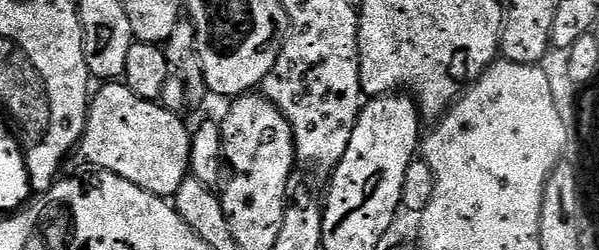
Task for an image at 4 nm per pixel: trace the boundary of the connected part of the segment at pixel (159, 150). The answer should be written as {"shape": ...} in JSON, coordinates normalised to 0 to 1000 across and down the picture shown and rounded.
{"shape":[[[180,328],[167,372],[152,388],[147,424],[147,480],[137,504],[137,580],[140,624],[155,656],[155,676],[197,696],[210,728],[224,728],[254,784],[292,788],[304,728],[317,704],[317,600],[321,596],[321,528],[301,484],[292,448],[277,440],[272,416],[257,400],[230,392],[205,328]]]}

